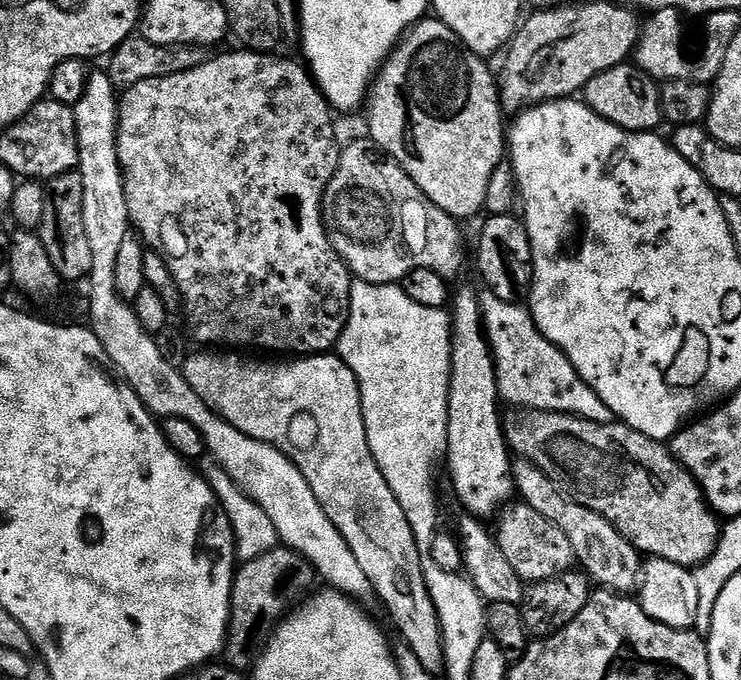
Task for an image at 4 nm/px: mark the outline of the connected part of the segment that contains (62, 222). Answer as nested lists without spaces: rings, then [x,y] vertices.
[[[79,170],[67,172],[47,181],[48,209],[44,215],[44,223],[38,231],[42,242],[46,246],[46,252],[50,254],[50,260],[54,262],[54,270],[58,270],[61,281],[80,280],[91,277],[94,254],[90,254],[90,238],[86,238],[86,218],[84,217],[84,187],[82,186],[82,174]]]

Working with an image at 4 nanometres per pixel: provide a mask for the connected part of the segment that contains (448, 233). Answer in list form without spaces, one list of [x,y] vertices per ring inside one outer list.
[[[371,138],[356,140],[340,153],[334,178],[324,191],[324,226],[332,240],[334,250],[348,263],[357,280],[371,284],[395,284],[416,268],[432,268],[446,281],[452,282],[464,268],[464,240],[460,237],[461,225],[447,216],[406,174],[399,162],[382,154]]]

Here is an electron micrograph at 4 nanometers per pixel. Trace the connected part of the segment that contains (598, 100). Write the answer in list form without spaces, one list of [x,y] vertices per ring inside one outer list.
[[[625,62],[590,78],[582,93],[582,99],[606,122],[627,132],[655,133],[664,120],[664,110],[660,101],[660,84],[650,74],[637,68],[635,63]]]

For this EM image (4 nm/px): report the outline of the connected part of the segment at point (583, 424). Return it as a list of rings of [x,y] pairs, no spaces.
[[[513,407],[503,417],[504,439],[521,460],[538,466],[573,500],[602,514],[636,548],[648,558],[666,559],[687,569],[695,569],[710,558],[720,541],[721,521],[708,507],[700,483],[682,467],[663,443],[651,440],[629,424],[599,424],[565,412],[547,412],[537,408]]]

